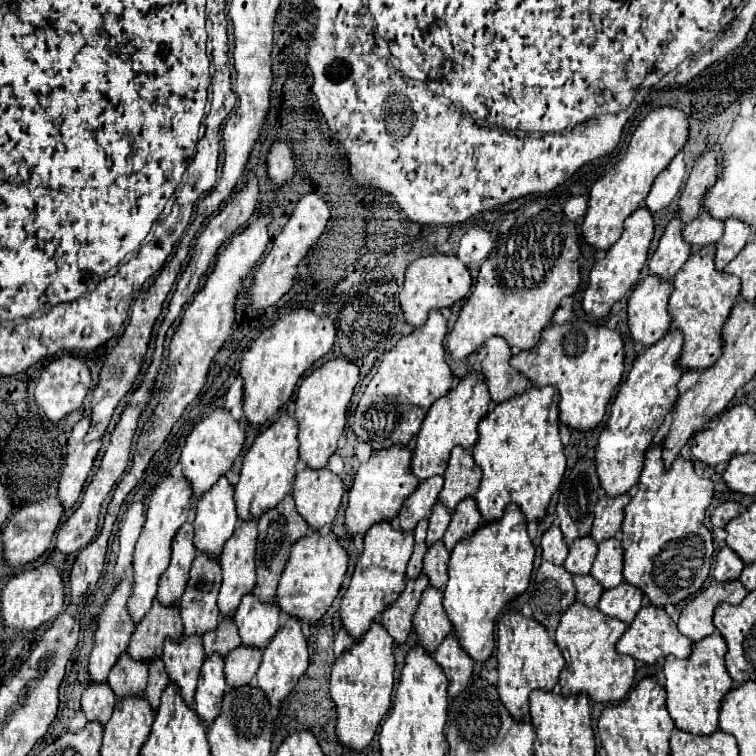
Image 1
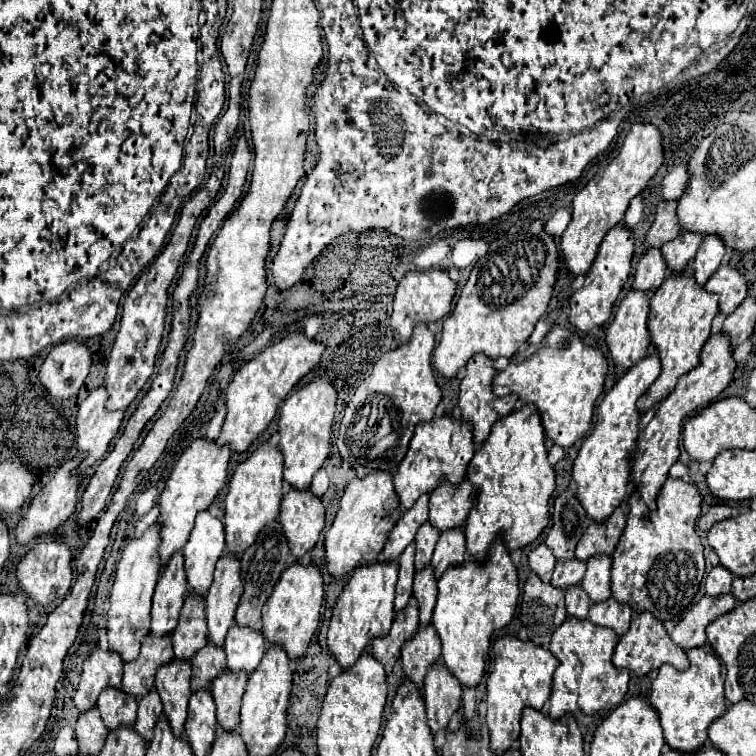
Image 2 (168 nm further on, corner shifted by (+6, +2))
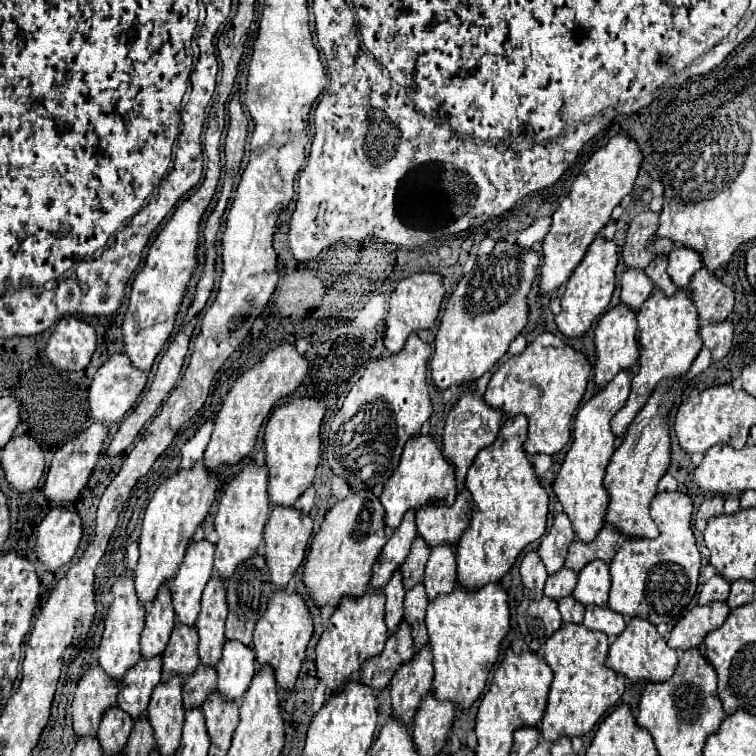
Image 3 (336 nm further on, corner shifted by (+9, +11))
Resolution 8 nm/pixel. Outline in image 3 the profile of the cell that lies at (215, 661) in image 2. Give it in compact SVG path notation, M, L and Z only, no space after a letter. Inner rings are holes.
M199 664L191 676L185 678L183 684L183 704L185 708L195 708L205 702L205 698L217 688L217 672L215 666Z

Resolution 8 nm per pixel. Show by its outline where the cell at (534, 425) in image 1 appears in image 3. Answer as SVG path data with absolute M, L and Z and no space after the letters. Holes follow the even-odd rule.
M519 414L519 416L513 416L513 418L507 418L497 434L497 440L483 448L469 472L467 472L467 478L465 478L465 486L469 488L471 496L473 496L473 502L475 502L475 512L471 514L471 522L469 522L469 528L463 532L459 544L457 544L457 578L461 582L461 586L465 586L467 590L475 590L483 584L489 584L489 582L499 582L507 572L509 568L513 566L515 558L519 556L519 552L529 546L531 542L539 540L547 528L547 492L545 488L541 486L541 480L539 476L535 474L535 468L533 464L529 462L527 454L525 454L525 444L527 440L527 416Z

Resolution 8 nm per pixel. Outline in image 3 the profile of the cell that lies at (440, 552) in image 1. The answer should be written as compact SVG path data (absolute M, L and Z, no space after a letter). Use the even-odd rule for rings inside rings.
M419 582L405 594L405 618L409 618L409 624L413 626L413 640L415 640L415 652L427 642L427 628L425 628L425 612L427 612L427 592L425 584Z

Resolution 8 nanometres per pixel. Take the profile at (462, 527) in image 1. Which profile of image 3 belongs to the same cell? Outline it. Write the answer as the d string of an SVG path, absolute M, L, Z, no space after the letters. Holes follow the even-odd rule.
M439 544L431 548L431 556L425 568L425 588L429 600L439 594L451 592L457 580L457 560L455 548L451 544Z

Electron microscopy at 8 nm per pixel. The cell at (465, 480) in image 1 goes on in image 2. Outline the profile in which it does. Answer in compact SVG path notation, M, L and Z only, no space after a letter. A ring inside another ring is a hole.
M462 481L458 487L444 483L430 493L430 517L428 523L440 533L464 527L464 521L476 501L476 487L470 481Z

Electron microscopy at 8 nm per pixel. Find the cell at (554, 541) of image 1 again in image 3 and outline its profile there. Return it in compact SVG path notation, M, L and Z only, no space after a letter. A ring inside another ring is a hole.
M535 550L527 552L527 554L523 556L523 560L521 560L519 570L521 570L521 580L523 580L525 588L527 588L533 596L543 596L543 584L545 584L545 580L547 580L547 570L545 570L545 566L543 566L541 556L539 556Z

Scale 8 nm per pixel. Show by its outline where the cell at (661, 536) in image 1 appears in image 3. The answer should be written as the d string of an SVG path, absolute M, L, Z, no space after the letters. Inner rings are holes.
M675 490L675 492L659 492L651 502L651 518L659 526L661 534L653 540L649 538L625 538L625 542L617 548L615 558L611 560L611 590L609 590L609 608L621 612L623 616L641 616L651 620L653 624L675 622L689 606L697 592L697 578L701 556L697 550L695 534L691 530L691 514L693 514L693 500Z

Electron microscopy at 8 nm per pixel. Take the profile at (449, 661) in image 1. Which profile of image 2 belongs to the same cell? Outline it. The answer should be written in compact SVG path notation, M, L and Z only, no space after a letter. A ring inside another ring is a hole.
M442 661L428 669L428 675L424 679L424 703L430 733L436 735L440 729L448 727L452 715L460 709L460 695L460 683L448 673Z

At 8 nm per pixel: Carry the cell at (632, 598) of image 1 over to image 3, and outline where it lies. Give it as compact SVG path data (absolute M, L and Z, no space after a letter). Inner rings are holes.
M589 604L583 624L589 630L601 630L609 638L615 638L615 636L619 636L625 630L625 616L615 612L615 610L611 610L609 606Z

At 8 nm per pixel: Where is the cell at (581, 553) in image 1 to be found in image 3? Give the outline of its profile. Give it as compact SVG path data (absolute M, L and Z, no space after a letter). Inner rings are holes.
M563 566L559 572L555 572L547 578L545 596L553 598L553 600L561 600L563 596L569 596L573 592L575 584L577 584L577 572Z

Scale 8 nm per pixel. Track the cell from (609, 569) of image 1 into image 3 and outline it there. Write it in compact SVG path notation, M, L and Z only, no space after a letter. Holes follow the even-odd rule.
M593 560L579 572L579 582L573 590L575 600L583 604L605 604L609 596L609 566L603 560Z

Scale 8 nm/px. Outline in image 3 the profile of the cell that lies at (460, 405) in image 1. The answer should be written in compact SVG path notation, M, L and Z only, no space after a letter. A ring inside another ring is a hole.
M431 434L411 436L403 448L403 456L399 460L399 466L395 468L393 476L385 482L385 488L381 494L381 504L385 508L387 528L391 528L391 530L397 528L403 514L411 508L417 510L423 504L439 502L439 500L443 500L445 504L453 504L455 496L457 496L455 466L443 456L439 440Z

